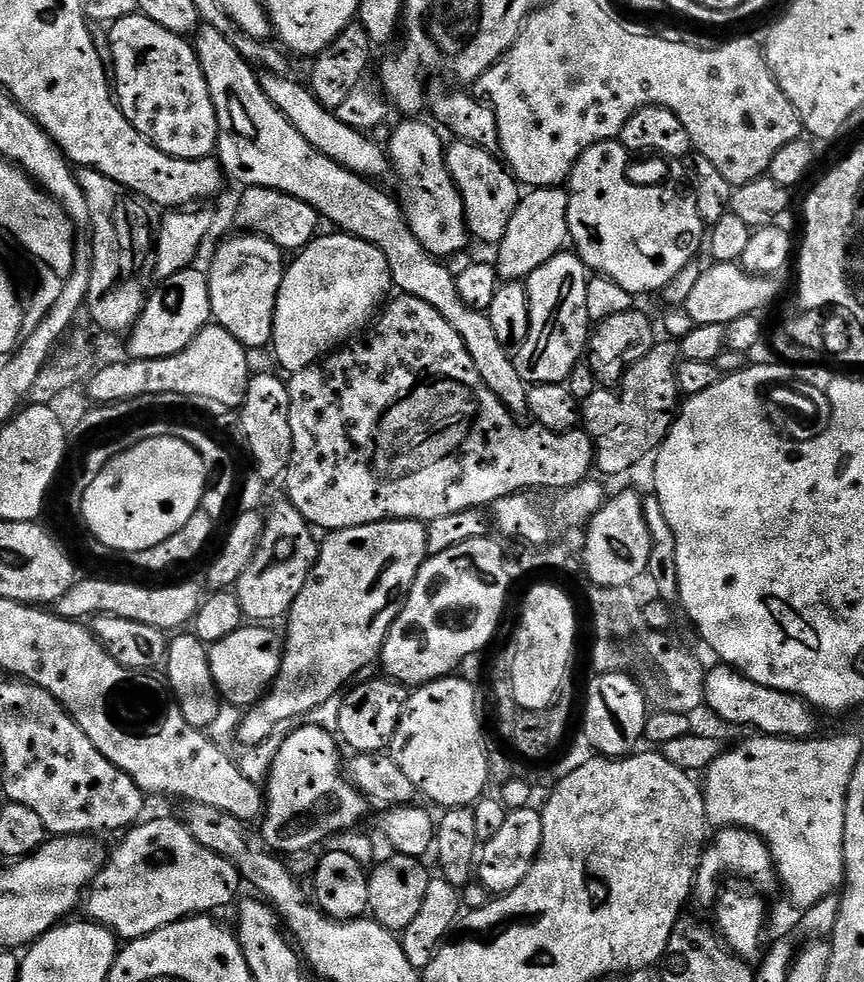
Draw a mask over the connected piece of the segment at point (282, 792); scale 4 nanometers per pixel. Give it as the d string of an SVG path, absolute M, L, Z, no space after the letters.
M315 722L303 724L296 726L301 728L294 729L284 741L282 739L279 741L272 769L269 770L266 781L266 803L258 831L268 843L268 847L277 854L311 852L332 836L340 832L353 831L363 822L370 805L369 798L352 783L345 769L343 767L340 769L341 745L337 737L320 728Z

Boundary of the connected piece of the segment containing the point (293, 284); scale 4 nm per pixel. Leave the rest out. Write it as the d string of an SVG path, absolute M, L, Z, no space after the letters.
M317 235L312 243L307 244L297 255L300 257L293 264L291 261L284 269L282 286L278 290L270 348L274 353L275 363L280 363L288 374L309 368L333 350L347 345L357 334L363 333L389 299L388 291L393 291L394 288L388 259L384 257L382 250L356 236L332 235L336 236Z

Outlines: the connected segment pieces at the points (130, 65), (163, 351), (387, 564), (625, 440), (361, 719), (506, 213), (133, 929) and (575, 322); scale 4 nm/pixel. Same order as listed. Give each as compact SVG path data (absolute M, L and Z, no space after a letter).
M143 14L124 16L122 19L115 21L111 25L109 34L109 45L113 47L114 54L114 70L110 73L111 79L114 81L114 99L119 104L122 114L134 126L134 130L138 130L138 134L145 136L158 150L170 154L175 160L206 160L216 151L218 118L214 110L214 102L210 98L210 90L206 86L206 78L202 74L202 66L196 57L195 47L189 41L187 44L184 40L187 39L181 33L166 30L162 26L158 26L158 22L154 22L149 16Z
M196 266L184 268L160 284L156 293L147 297L136 325L127 333L127 355L133 360L157 360L178 354L212 320L208 277Z
M383 520L377 524L329 532L323 537L312 576L286 617L288 632L280 672L271 688L243 713L238 724L241 745L260 744L273 735L272 731L279 724L287 720L299 721L304 718L299 716L307 712L308 715L315 713L316 708L330 697L341 695L345 691L344 684L351 685L363 667L379 661L390 626L403 610L408 592L418 578L418 570L429 557L427 533L427 527L419 520Z
M667 338L653 343L644 353L645 356L625 371L620 383L613 388L597 387L582 404L582 427L592 437L592 445L596 448L595 467L600 468L599 475L620 476L631 470L635 464L651 457L668 437L668 430L672 426L674 413L682 400L682 393L678 386L676 367L681 362L680 346L675 340Z
M373 678L364 684L356 684L343 697L341 702L341 714L339 715L339 731L338 736L345 745L349 744L353 749L353 753L381 752L391 749L392 739L398 730L398 722L404 713L404 704L408 701L410 695L409 689L403 684L397 684L395 680L387 678Z
M468 140L449 143L444 153L444 161L456 189L460 191L469 233L475 239L477 236L484 244L499 245L500 239L506 234L506 226L510 226L514 210L520 205L522 188L516 177L493 153Z
M147 820L123 833L124 841L113 852L111 849L82 904L88 911L87 919L103 924L124 942L142 938L189 916L215 913L215 908L224 908L241 895L240 872L226 858L199 844L187 823Z
M565 250L550 262L538 266L528 275L526 287L530 298L530 334L526 334L526 342L514 353L514 359L518 366L518 374L527 384L562 384L569 378L568 375L576 368L576 363L586 356L586 349L590 341L590 321L586 310L586 290L590 279L590 270L584 261L571 251Z

